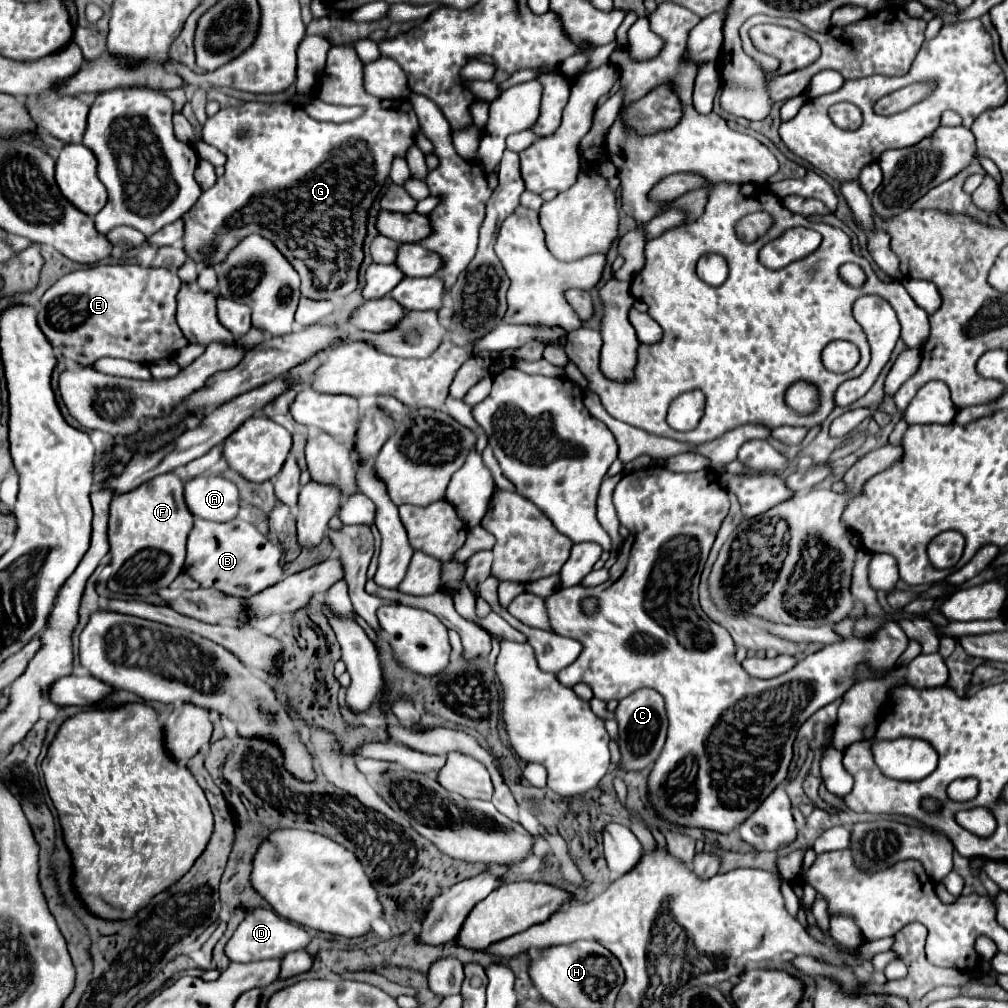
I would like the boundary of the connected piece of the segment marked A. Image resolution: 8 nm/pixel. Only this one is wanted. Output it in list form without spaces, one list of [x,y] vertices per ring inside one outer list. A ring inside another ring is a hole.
[[[195,476],[183,484],[183,496],[195,518],[229,522],[239,512],[237,486],[223,476]]]

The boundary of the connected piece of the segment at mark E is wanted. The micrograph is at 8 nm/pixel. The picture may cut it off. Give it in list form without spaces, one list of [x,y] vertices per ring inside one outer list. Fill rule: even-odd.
[[[115,264],[115,266],[93,266],[71,272],[59,278],[41,298],[37,308],[37,324],[49,344],[57,348],[65,358],[77,364],[91,366],[103,356],[125,358],[139,364],[151,364],[161,358],[173,358],[181,348],[187,346],[185,336],[175,320],[177,292],[181,280],[167,268],[145,268],[139,264]]]

